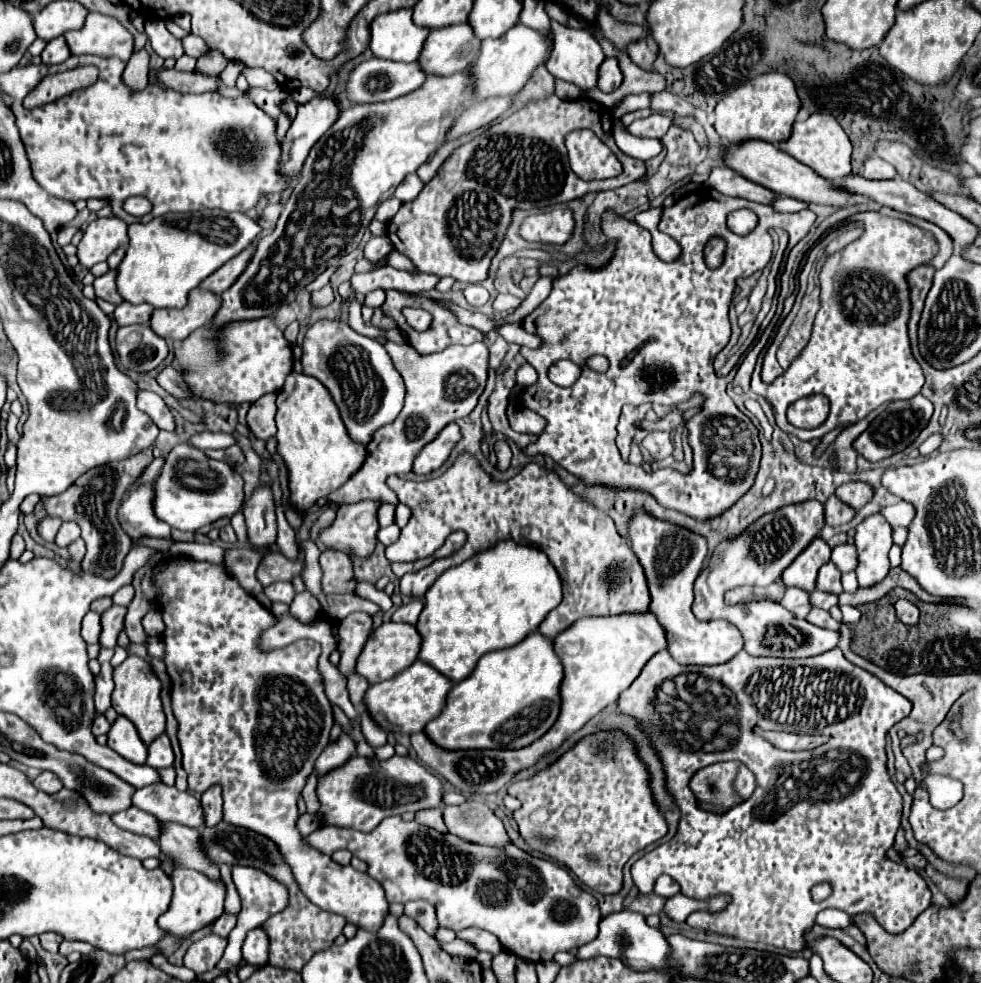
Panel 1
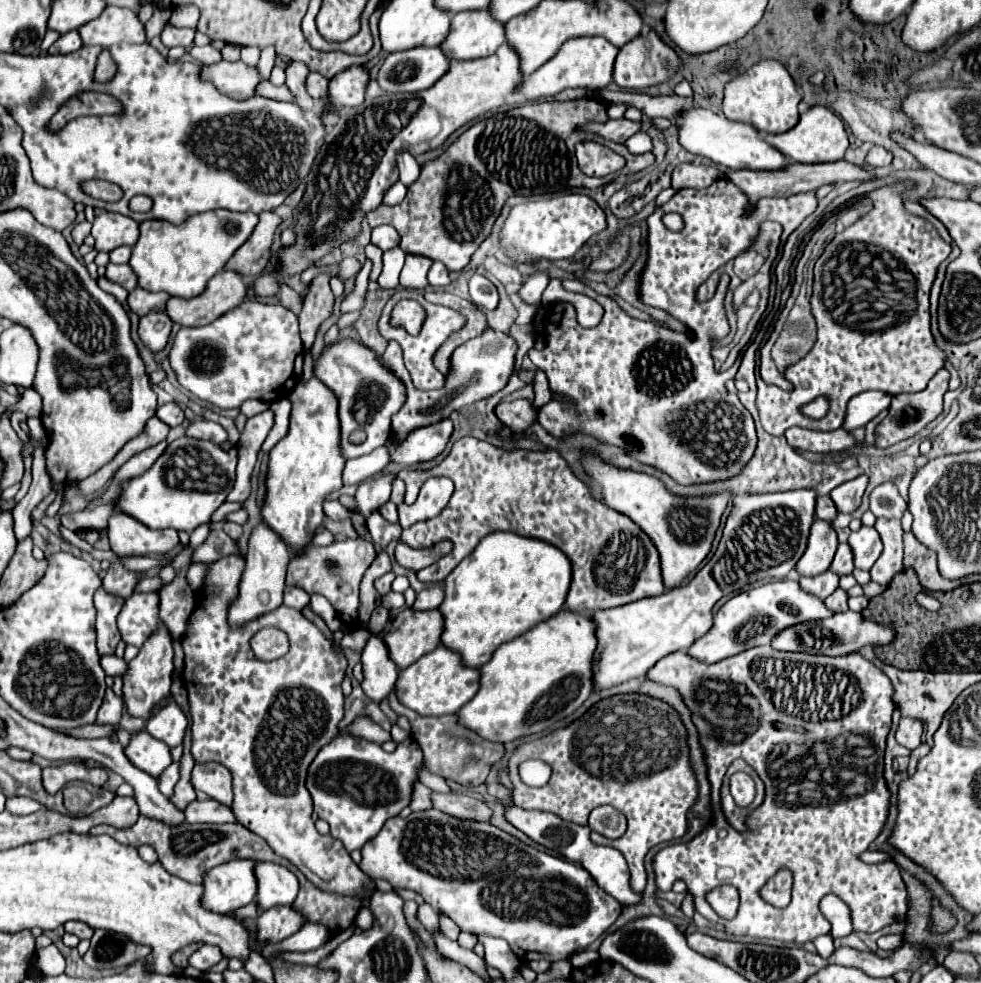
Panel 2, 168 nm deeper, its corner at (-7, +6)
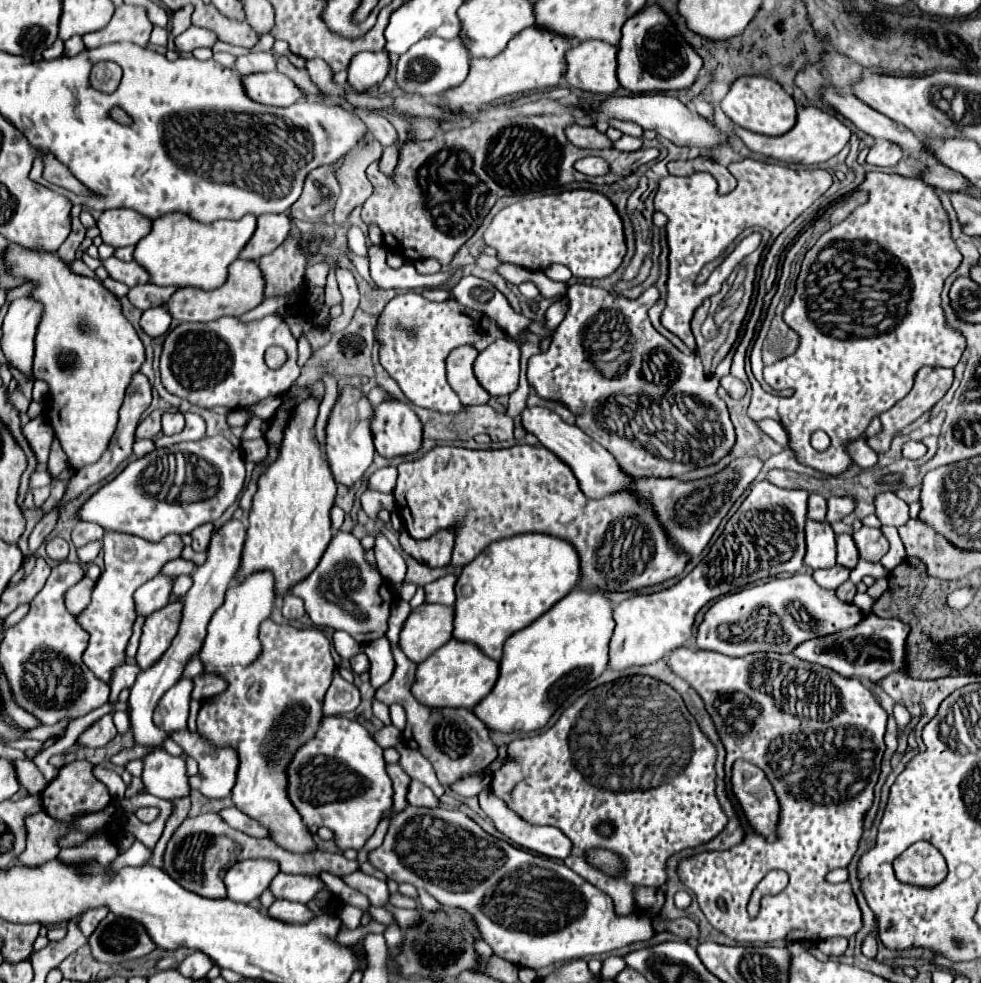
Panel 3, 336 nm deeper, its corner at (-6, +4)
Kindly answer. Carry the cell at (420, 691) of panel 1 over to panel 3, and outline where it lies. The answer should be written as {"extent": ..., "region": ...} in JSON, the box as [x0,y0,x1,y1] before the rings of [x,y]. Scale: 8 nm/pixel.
{"extent":[413,640,499,708],"region":[[[449,640],[437,652],[433,652],[425,662],[417,666],[417,676],[413,684],[413,696],[429,708],[475,708],[481,698],[485,698],[499,678],[499,662],[483,656],[475,644]]]}

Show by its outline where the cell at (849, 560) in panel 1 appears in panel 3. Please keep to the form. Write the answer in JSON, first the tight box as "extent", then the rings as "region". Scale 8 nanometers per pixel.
{"extent":[853,526,889,562],"region":[[[863,526],[861,530],[853,532],[853,538],[855,538],[855,544],[859,548],[861,558],[865,558],[869,562],[879,562],[889,550],[889,542],[881,530]]]}

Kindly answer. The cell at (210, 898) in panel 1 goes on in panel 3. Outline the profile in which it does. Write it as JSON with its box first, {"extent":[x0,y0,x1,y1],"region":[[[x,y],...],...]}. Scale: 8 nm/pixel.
{"extent":[225,858,279,904],"region":[[[255,858],[233,864],[225,874],[229,900],[237,900],[245,904],[257,900],[269,888],[277,872],[279,872],[279,864],[269,858]]]}

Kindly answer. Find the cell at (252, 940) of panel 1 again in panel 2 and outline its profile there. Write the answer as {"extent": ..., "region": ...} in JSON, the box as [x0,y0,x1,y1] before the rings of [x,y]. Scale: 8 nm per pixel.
{"extent":[256,906,304,944],"region":[[[274,906],[262,912],[256,924],[258,924],[258,940],[272,944],[298,932],[304,926],[304,918],[296,914],[292,906]]]}

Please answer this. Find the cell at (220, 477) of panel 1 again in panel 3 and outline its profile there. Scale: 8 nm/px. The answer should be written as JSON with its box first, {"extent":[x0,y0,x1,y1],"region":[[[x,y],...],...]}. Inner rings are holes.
{"extent":[77,436,245,542],"region":[[[205,436],[205,438],[195,442],[181,442],[172,445],[171,448],[157,448],[151,454],[129,462],[123,472],[119,472],[111,482],[101,486],[77,510],[77,518],[83,520],[83,522],[99,524],[107,532],[125,532],[125,534],[141,536],[143,540],[149,540],[149,542],[159,542],[167,534],[189,534],[193,528],[205,524],[205,522],[215,522],[237,500],[237,496],[239,496],[239,492],[243,488],[243,482],[245,482],[245,462],[241,458],[241,452],[237,448],[233,448],[233,444],[227,438],[223,438],[223,436]],[[177,452],[188,455],[211,454],[211,466],[213,466],[213,470],[215,470],[215,474],[219,478],[219,484],[217,484],[213,494],[207,494],[201,500],[191,500],[191,502],[187,502],[187,498],[181,496],[181,488],[177,488],[177,484],[173,484],[175,472],[177,472],[177,462],[169,460]]]}

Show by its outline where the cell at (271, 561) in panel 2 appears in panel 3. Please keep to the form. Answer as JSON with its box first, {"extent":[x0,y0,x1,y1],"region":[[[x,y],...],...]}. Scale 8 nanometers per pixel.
{"extent":[199,572,275,676],"region":[[[255,572],[237,588],[229,588],[223,606],[215,612],[207,626],[207,638],[199,652],[201,664],[207,674],[221,676],[227,668],[241,664],[247,666],[261,656],[261,642],[257,640],[261,620],[267,620],[275,604],[271,572]]]}

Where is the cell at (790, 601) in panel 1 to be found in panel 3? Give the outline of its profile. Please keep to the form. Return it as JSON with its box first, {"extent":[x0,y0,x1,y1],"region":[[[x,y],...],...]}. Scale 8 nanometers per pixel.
{"extent":[813,564,849,588],"region":[[[835,564],[833,568],[827,568],[827,570],[815,570],[813,578],[823,588],[837,588],[849,578],[849,570],[845,566]]]}

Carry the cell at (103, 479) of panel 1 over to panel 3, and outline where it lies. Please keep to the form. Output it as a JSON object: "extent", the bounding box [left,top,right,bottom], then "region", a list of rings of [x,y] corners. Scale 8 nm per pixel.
{"extent":[137,408,175,438],"region":[[[169,408],[169,410],[153,410],[139,426],[137,426],[137,436],[139,438],[153,438],[155,434],[161,432],[161,416],[165,412],[175,412],[175,408]]]}

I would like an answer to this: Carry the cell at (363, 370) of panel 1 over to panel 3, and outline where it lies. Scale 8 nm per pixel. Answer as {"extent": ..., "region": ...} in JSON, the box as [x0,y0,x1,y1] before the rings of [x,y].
{"extent":[325,386,375,488],"region":[[[347,386],[339,394],[339,400],[337,400],[337,404],[331,412],[329,424],[327,424],[325,450],[327,450],[329,470],[333,474],[333,480],[347,488],[351,488],[357,480],[361,480],[361,476],[373,462],[375,448],[373,448],[371,432],[369,432],[369,412],[373,412],[373,406],[369,404],[367,396],[359,388]]]}

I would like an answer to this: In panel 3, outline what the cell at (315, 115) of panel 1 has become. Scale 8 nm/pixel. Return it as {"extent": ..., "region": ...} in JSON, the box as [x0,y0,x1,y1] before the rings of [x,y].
{"extent":[349,52,389,92],"region":[[[361,52],[353,56],[349,64],[349,84],[357,92],[371,92],[375,90],[389,72],[389,54],[381,52]]]}

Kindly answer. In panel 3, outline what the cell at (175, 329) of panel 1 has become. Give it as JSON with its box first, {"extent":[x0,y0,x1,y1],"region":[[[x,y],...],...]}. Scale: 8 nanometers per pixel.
{"extent":[167,260,265,322],"region":[[[235,260],[233,268],[229,268],[229,280],[217,290],[201,290],[201,288],[179,288],[167,302],[169,314],[177,322],[211,322],[223,316],[235,316],[257,308],[263,302],[265,278],[255,260]]]}

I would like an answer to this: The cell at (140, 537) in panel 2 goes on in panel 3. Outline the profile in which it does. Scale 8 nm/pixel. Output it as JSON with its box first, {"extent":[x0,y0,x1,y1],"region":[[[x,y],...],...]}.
{"extent":[75,532,183,684],"region":[[[105,532],[103,536],[103,552],[105,552],[105,570],[99,576],[89,606],[75,616],[77,624],[89,632],[89,644],[83,652],[85,666],[105,684],[113,678],[113,670],[121,664],[125,664],[125,648],[131,638],[131,628],[137,618],[135,612],[135,590],[157,576],[161,568],[169,562],[181,556],[183,542],[181,536],[169,534],[163,540],[149,544],[147,540],[141,540],[139,536],[129,534],[117,534],[117,532]]]}

